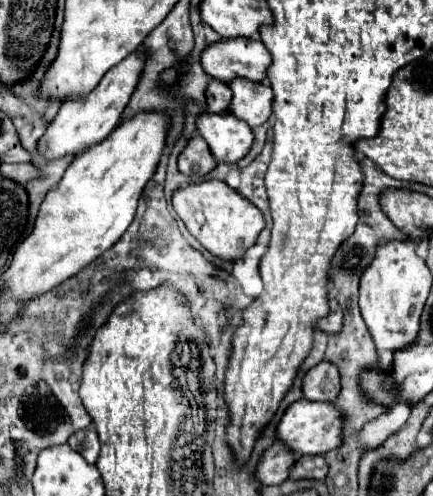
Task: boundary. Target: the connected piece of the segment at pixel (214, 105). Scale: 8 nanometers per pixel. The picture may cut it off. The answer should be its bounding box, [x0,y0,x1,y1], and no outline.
[207,79,233,113]

